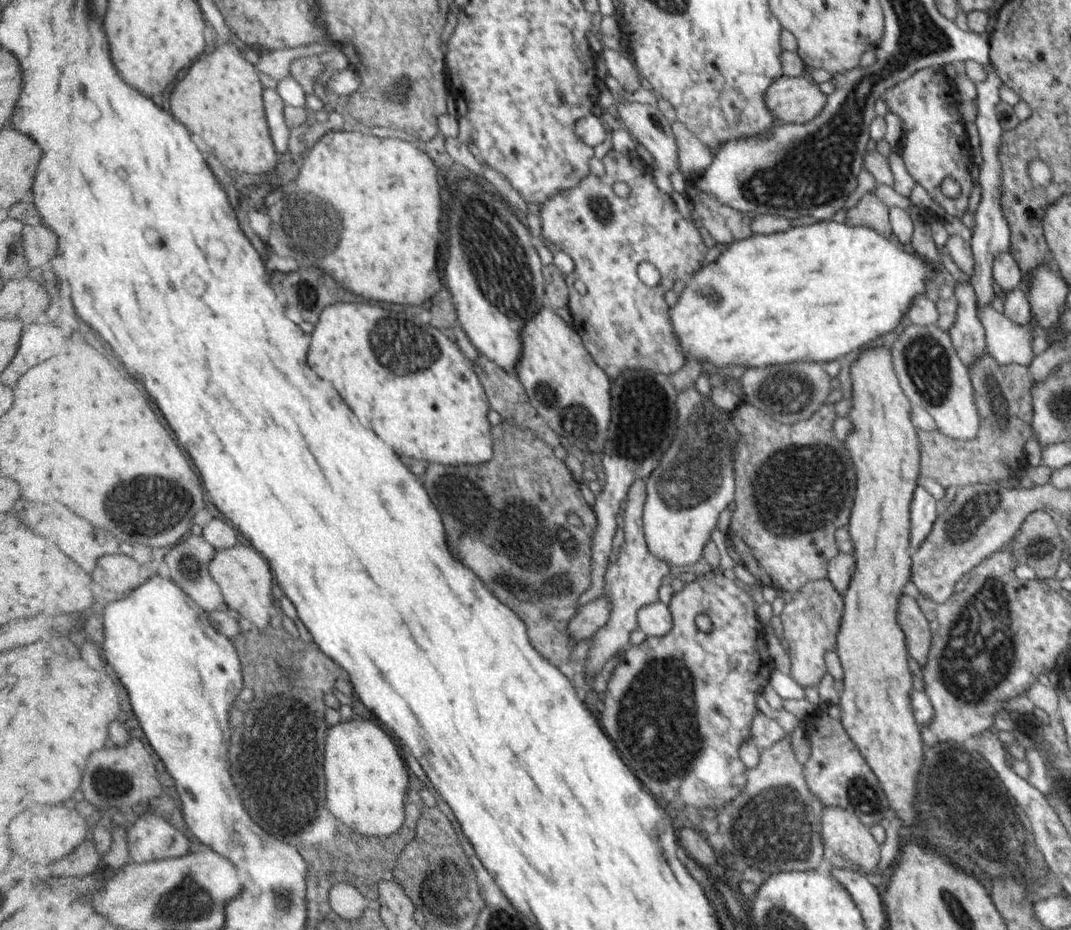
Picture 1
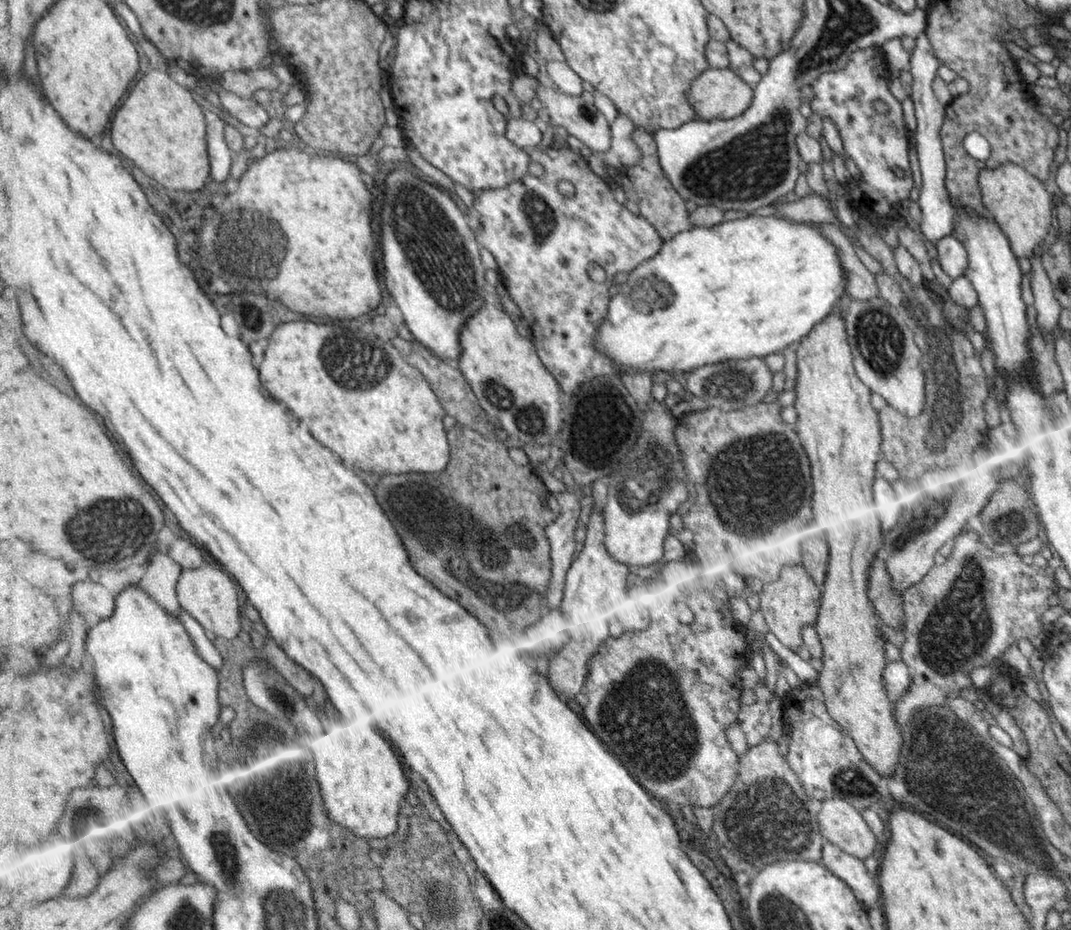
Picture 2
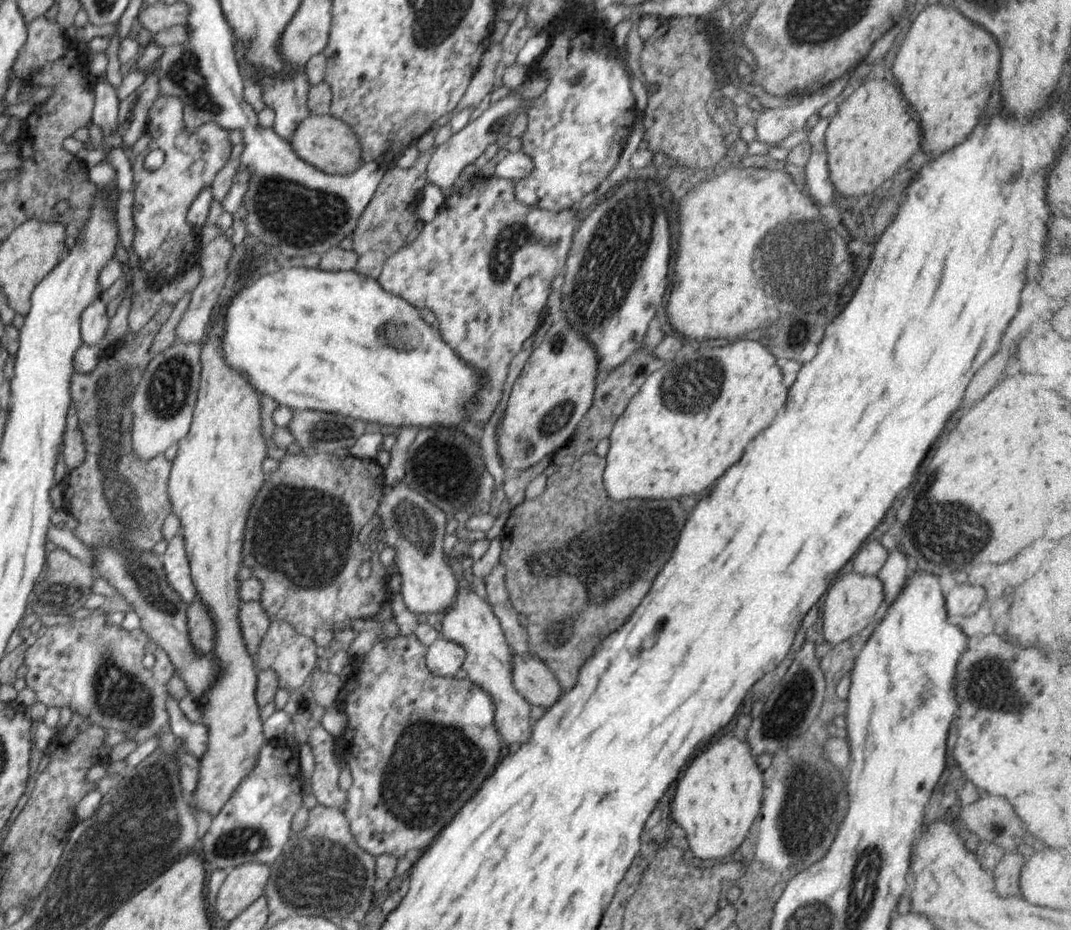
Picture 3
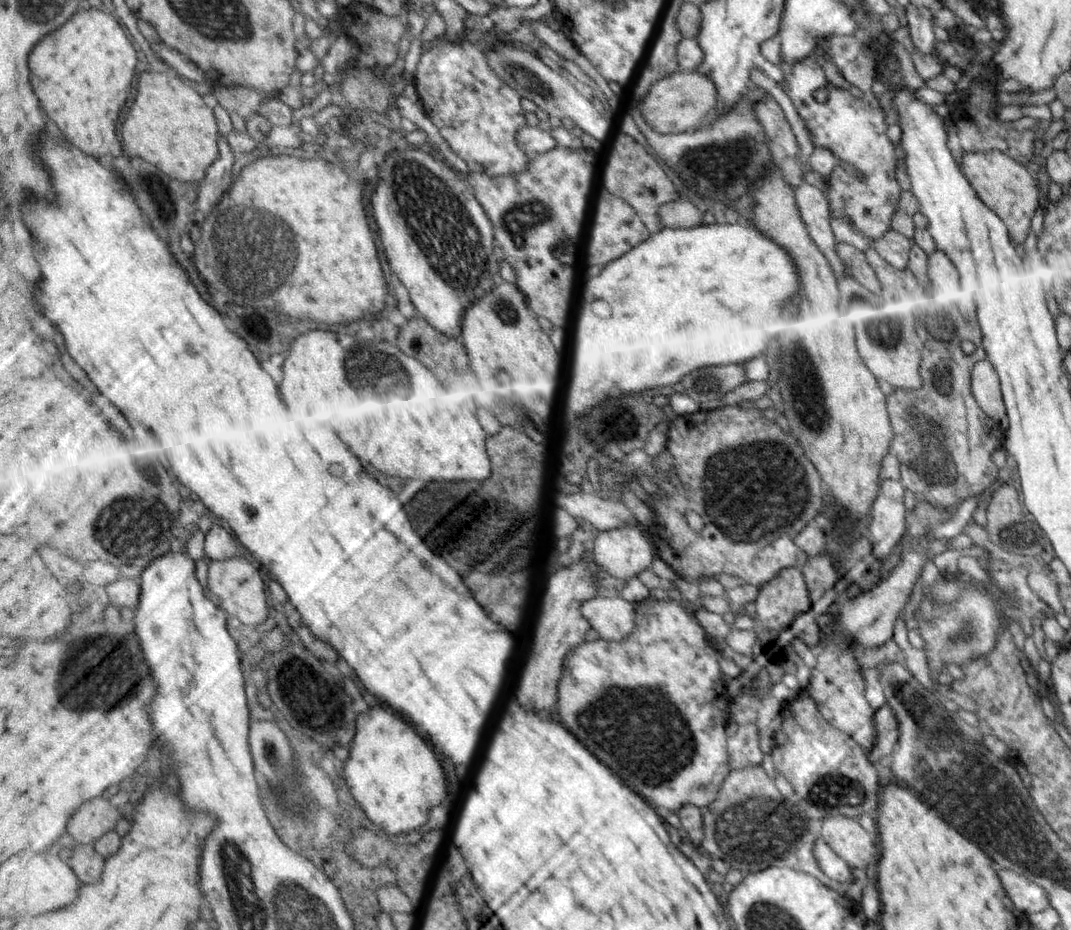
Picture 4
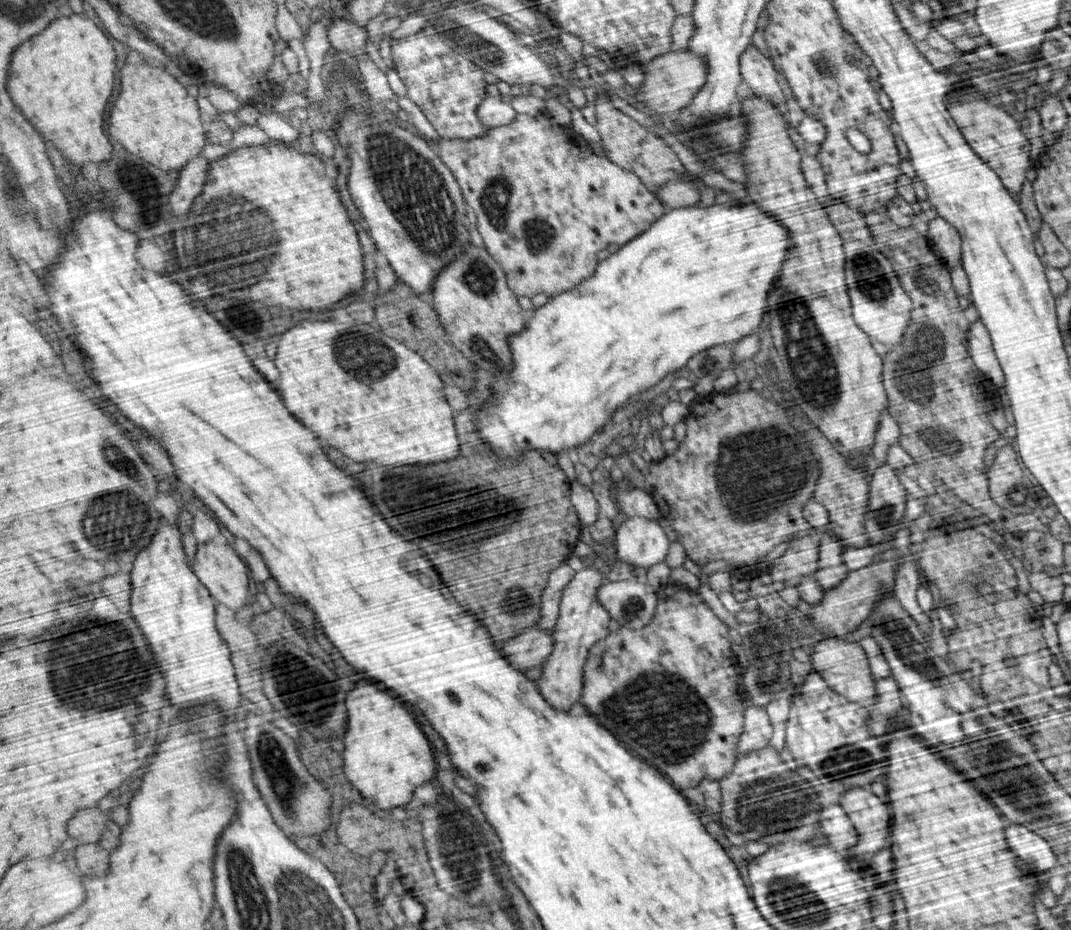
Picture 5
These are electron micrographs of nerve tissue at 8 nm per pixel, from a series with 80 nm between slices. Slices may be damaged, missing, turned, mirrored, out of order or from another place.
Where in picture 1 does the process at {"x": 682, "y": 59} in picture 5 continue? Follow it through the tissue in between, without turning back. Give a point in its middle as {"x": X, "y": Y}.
{"x": 797, "y": 101}

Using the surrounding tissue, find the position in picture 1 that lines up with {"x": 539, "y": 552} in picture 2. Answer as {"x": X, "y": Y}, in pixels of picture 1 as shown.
{"x": 577, "y": 551}

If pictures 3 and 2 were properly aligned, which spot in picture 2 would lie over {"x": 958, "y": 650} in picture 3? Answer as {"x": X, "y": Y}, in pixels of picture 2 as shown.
{"x": 108, "y": 646}

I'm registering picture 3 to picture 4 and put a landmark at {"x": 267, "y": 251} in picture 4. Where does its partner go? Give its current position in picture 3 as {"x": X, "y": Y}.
{"x": 782, "y": 265}

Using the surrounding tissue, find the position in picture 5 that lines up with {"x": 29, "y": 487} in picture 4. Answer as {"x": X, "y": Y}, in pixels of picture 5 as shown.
{"x": 15, "y": 493}

